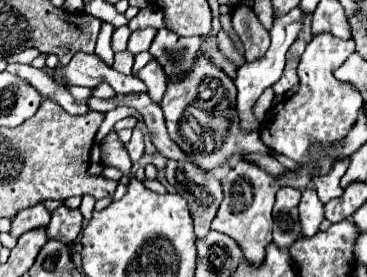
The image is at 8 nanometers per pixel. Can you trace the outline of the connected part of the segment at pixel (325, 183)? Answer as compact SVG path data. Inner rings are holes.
M340 158L330 168L330 172L318 174L318 176L312 178L312 184L314 184L314 188L316 188L316 192L318 192L318 196L320 196L322 202L338 198L344 192L344 188L340 186L340 180L342 180L346 168L348 168L348 158Z

